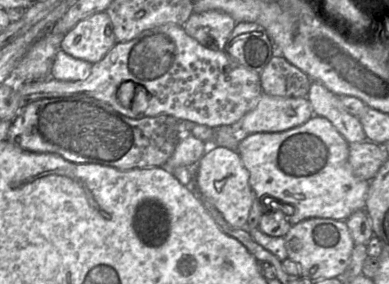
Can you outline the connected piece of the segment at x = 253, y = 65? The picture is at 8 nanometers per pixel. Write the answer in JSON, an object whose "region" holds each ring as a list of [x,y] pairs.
{"region":[[[237,22],[224,52],[237,64],[260,74],[273,56],[273,42],[260,25]]]}

